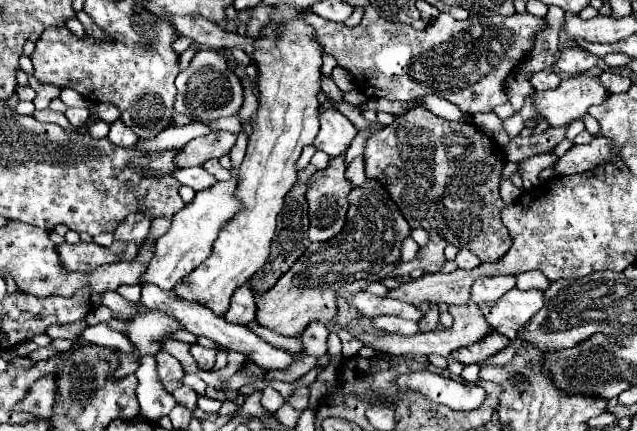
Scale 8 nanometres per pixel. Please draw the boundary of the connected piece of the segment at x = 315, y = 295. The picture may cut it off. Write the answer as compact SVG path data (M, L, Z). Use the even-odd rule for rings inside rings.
M367 179L363 187L353 187L349 191L345 229L329 241L311 243L307 247L293 269L289 269L277 285L257 301L257 323L285 337L303 333L311 321L333 323L337 291L345 283L367 279L377 275L385 265L397 263L401 257L401 243L409 237L409 231L409 223L397 209L395 201L391 201L389 193L385 193L383 183Z

